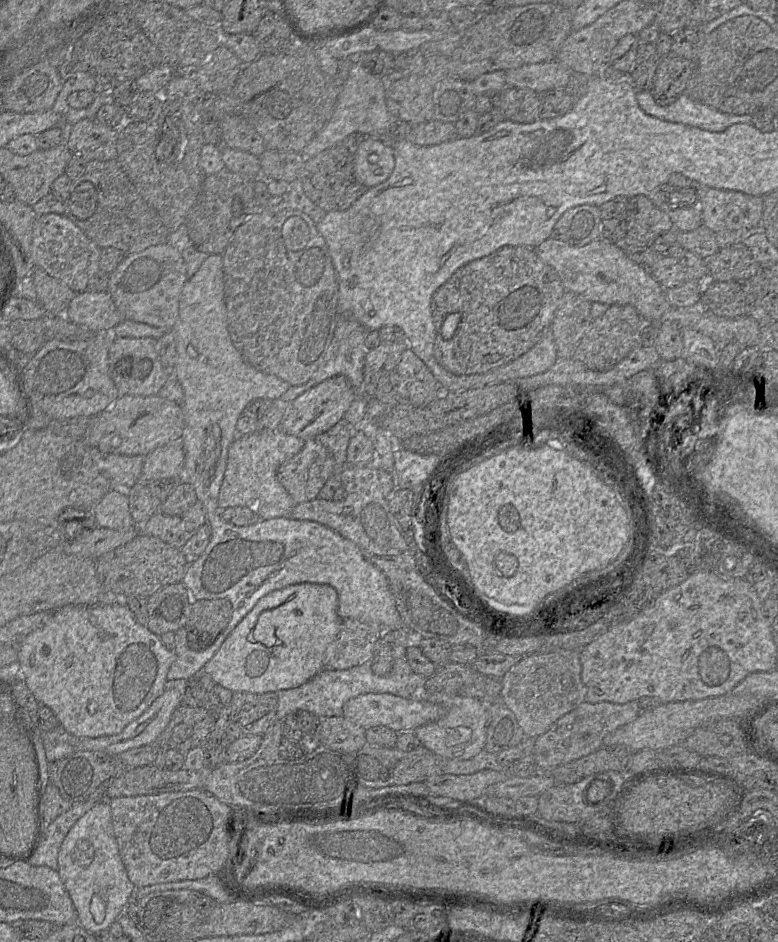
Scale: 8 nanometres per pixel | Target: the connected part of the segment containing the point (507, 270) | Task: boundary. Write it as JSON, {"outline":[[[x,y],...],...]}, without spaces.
{"outline":[[[505,246],[486,257],[469,262],[433,295],[435,359],[455,375],[473,375],[486,373],[519,358],[550,329],[564,294],[565,288],[557,272],[541,260],[532,248]]]}

